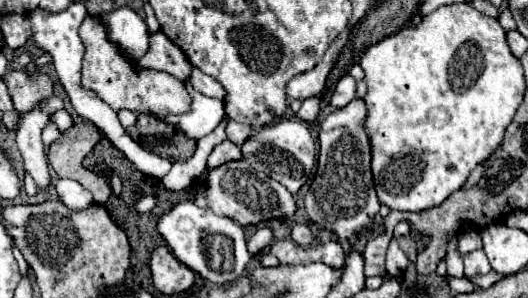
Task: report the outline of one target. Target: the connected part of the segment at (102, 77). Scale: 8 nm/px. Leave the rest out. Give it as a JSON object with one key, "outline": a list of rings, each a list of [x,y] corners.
{"outline":[[[86,17],[84,25],[80,27],[80,37],[86,45],[86,55],[82,61],[82,81],[86,89],[98,93],[98,97],[108,103],[114,111],[130,109],[134,113],[184,113],[192,99],[180,81],[168,77],[168,73],[136,73],[136,65],[108,41],[104,25],[98,17]]]}

